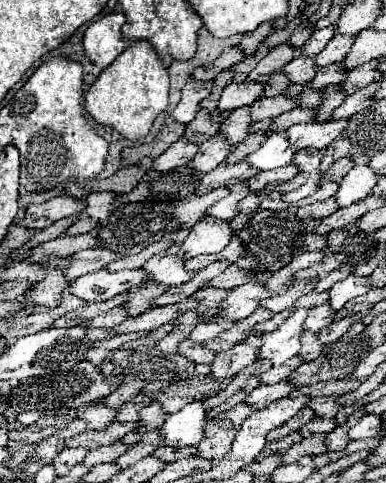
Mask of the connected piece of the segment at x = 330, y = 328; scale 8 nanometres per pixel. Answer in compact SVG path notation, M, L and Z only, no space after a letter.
M357 313L357 315L345 315L345 317L341 317L339 321L335 321L335 323L331 323L331 325L327 325L325 329L321 329L317 335L319 335L319 341L321 343L333 343L333 341L337 341L353 323L357 323L361 319L361 315Z

